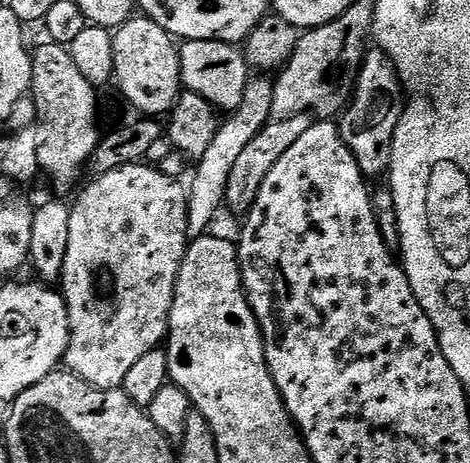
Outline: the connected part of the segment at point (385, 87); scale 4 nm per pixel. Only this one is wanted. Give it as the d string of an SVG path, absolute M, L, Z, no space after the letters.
M375 46L365 51L354 80L355 84L356 97L343 109L338 127L365 178L383 177L390 166L394 130L398 130L398 122L404 113L406 103L404 86L400 82L400 75L394 62L381 48Z

